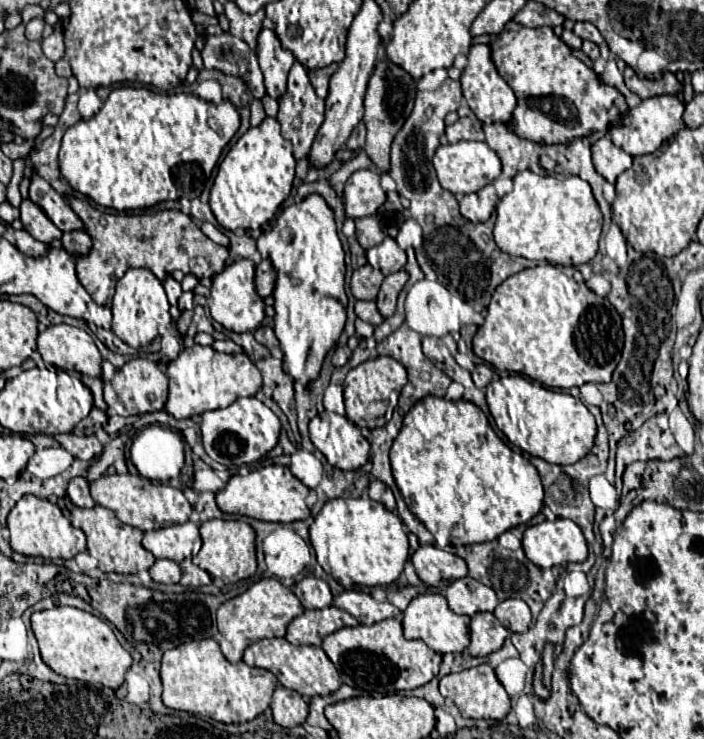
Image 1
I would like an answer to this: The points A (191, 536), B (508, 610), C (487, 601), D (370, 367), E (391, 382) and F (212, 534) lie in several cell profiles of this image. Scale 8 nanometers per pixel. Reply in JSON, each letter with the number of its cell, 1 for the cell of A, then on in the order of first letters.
{"A":1,"B":2,"C":3,"D":4,"E":4,"F":5}

